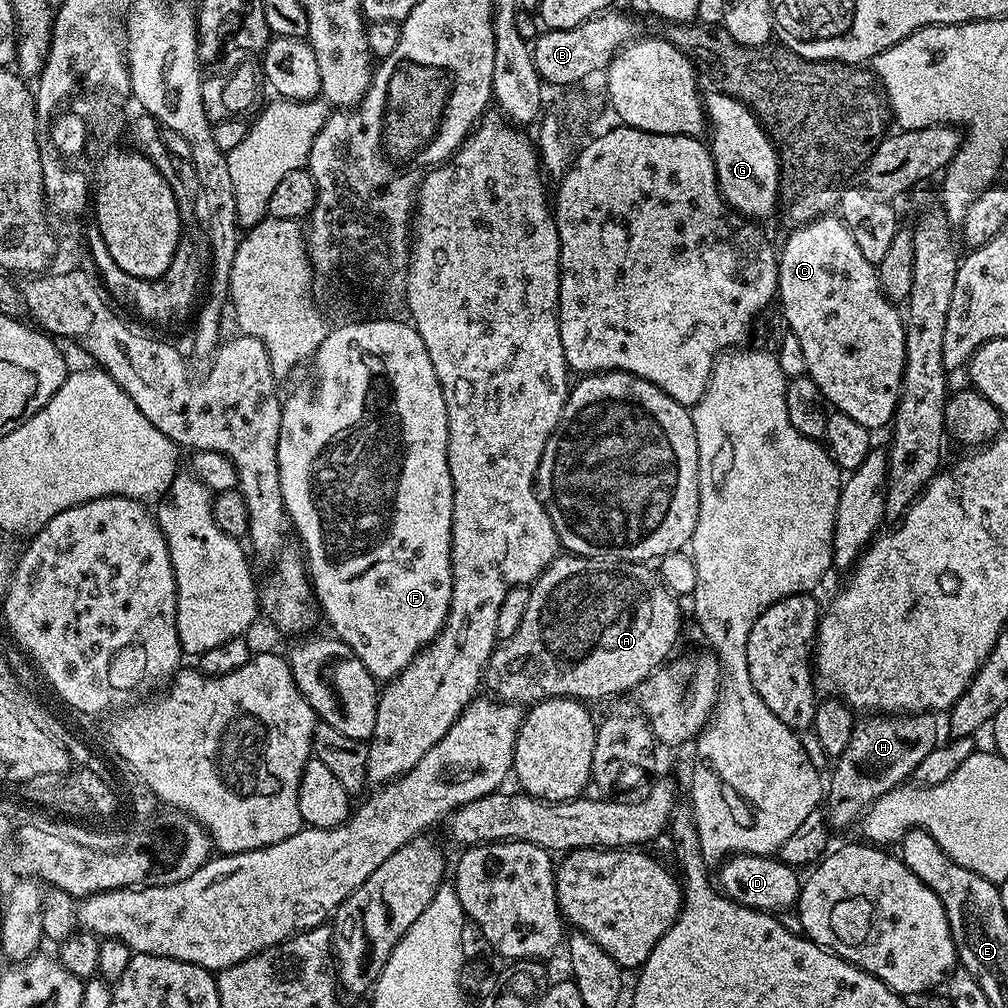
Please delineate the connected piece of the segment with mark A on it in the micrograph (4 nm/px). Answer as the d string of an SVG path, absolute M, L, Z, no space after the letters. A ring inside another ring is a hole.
M571 554L557 555L556 559L546 566L546 570L536 579L530 588L530 602L526 606L526 614L522 614L522 626L510 634L510 638L499 641L492 649L492 655L488 658L488 665L484 667L483 683L493 697L509 704L531 706L540 703L541 700L552 700L555 696L568 696L572 700L581 702L593 702L592 700L604 700L607 696L616 696L619 692L628 692L639 689L642 681L651 676L657 668L661 667L669 659L672 646L680 634L680 608L677 597L673 596L661 581L655 571L652 572L647 563L638 564L607 564L590 558L582 558Z

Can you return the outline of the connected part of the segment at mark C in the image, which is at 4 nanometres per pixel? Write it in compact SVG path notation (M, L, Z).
M836 214L820 216L814 222L810 222L801 228L793 228L787 233L784 240L784 249L781 247L778 252L780 269L778 270L778 304L784 307L784 320L787 331L793 332L802 342L802 355L806 357L806 375L818 386L823 399L835 411L846 414L854 418L854 422L862 422L869 430L876 428L887 429L892 423L892 417L896 414L896 403L900 397L900 387L904 377L904 359L906 358L906 334L904 333L904 317L901 309L893 301L887 300L884 291L880 288L880 283L876 277L876 265L871 264L863 256L862 250L858 250L858 245L854 243L854 238L850 238L850 230L844 225L843 219Z

